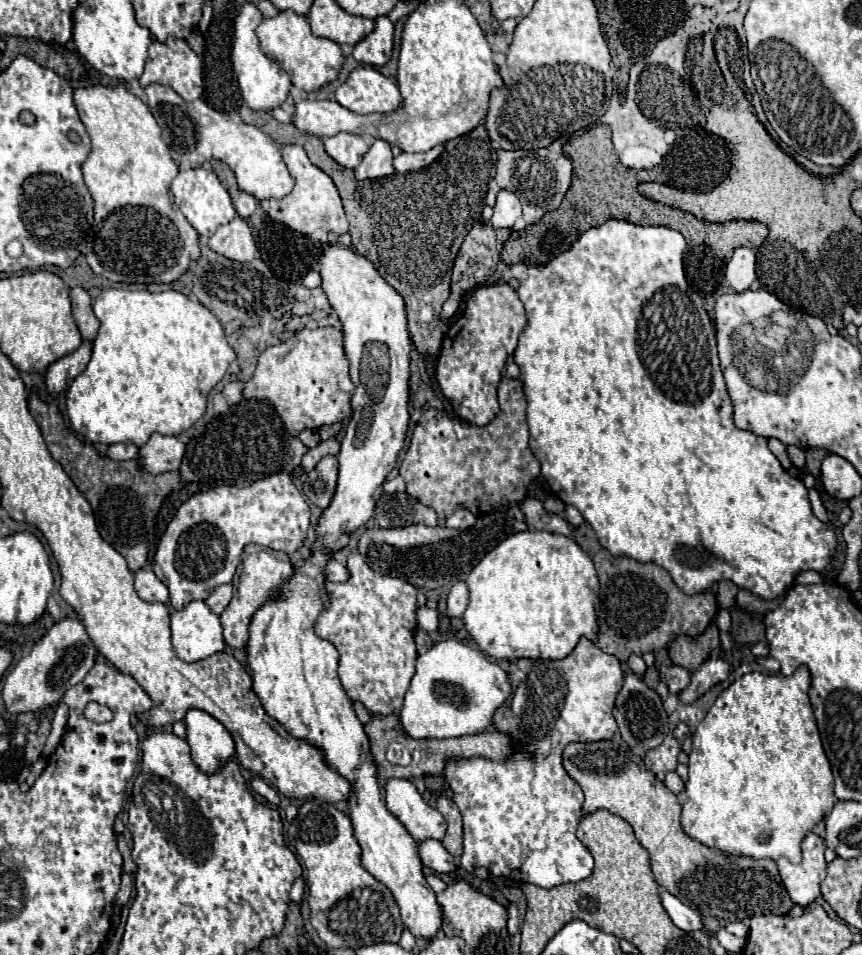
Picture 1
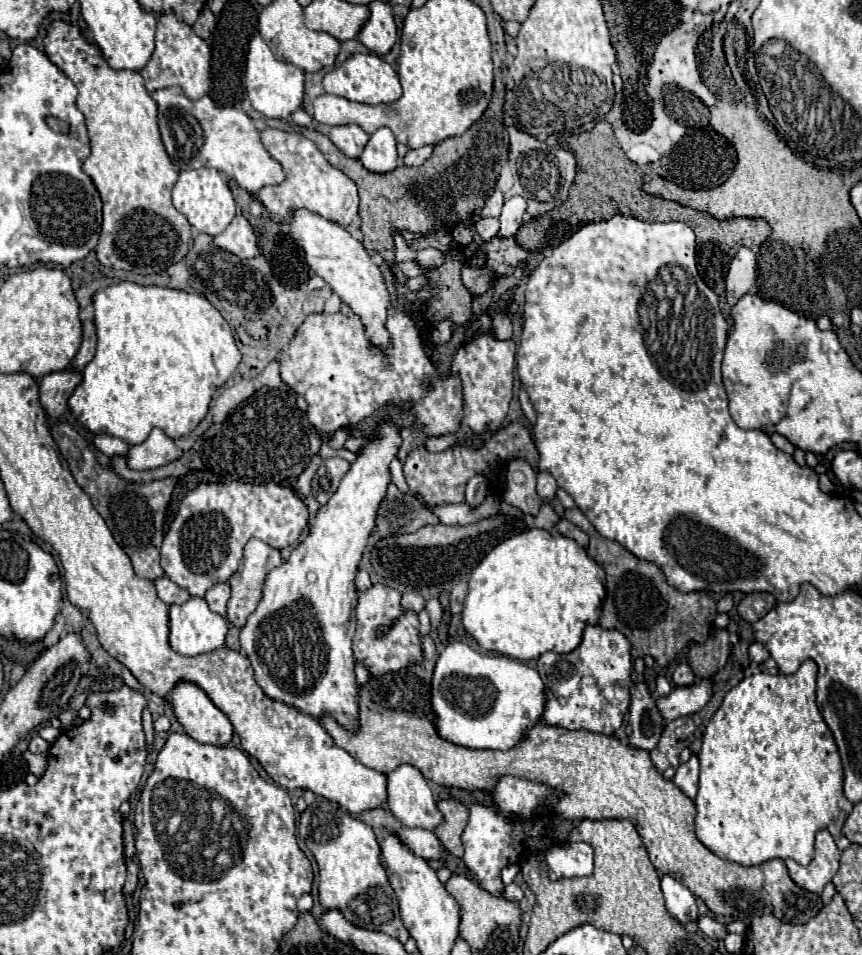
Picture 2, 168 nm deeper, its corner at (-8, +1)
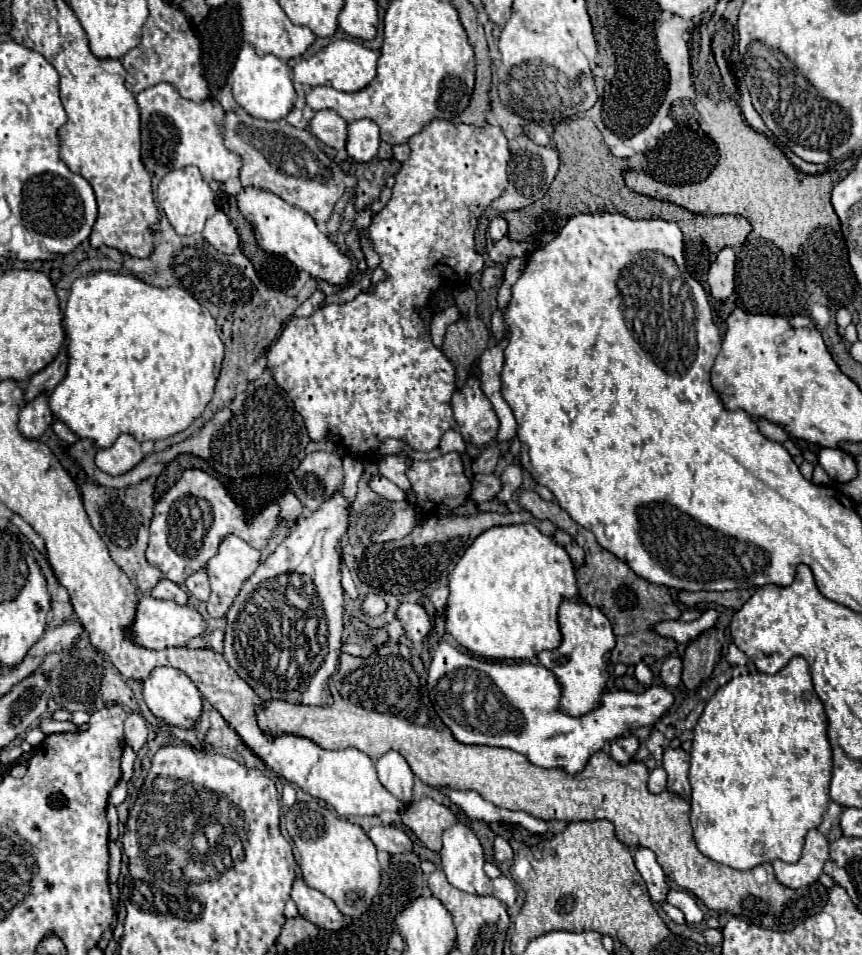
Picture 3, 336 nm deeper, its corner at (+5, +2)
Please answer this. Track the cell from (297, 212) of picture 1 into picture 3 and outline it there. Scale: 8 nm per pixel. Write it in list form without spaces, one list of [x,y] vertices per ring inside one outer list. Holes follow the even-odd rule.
[[[234,108],[234,110],[226,112],[224,126],[226,126],[226,130],[224,130],[226,148],[242,158],[242,168],[240,168],[242,186],[256,186],[256,188],[262,188],[262,190],[270,190],[276,196],[280,196],[284,202],[288,202],[288,204],[304,210],[306,214],[310,214],[318,226],[326,224],[326,220],[332,214],[334,204],[344,194],[344,172],[338,166],[338,162],[334,158],[330,158],[318,146],[318,140],[308,130],[294,128],[286,120],[278,120],[278,122],[258,120],[258,118],[252,118],[250,114],[246,114],[242,108]],[[298,168],[304,168],[304,172],[300,176],[298,176]]]

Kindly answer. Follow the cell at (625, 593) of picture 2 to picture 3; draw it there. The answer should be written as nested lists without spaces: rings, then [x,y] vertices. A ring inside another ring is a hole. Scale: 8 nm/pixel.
[[[520,490],[518,504],[524,510],[528,510],[534,518],[550,520],[554,526],[568,532],[578,542],[578,546],[582,546],[582,550],[586,554],[586,564],[582,568],[576,568],[578,592],[580,592],[580,598],[584,598],[590,606],[600,608],[612,624],[612,630],[616,636],[616,646],[610,654],[612,664],[622,662],[622,664],[630,666],[630,664],[642,662],[644,656],[664,658],[676,650],[674,640],[664,640],[652,632],[656,622],[678,620],[678,616],[682,612],[682,606],[672,598],[672,594],[668,592],[666,586],[658,586],[644,578],[638,578],[626,562],[616,558],[612,552],[600,548],[598,542],[594,540],[594,534],[590,530],[582,528],[580,524],[576,524],[556,502],[542,500],[534,490]]]

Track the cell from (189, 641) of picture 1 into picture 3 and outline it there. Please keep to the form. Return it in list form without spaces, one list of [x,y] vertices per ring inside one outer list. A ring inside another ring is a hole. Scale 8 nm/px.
[[[142,596],[136,604],[136,616],[128,626],[128,640],[136,646],[150,650],[164,650],[170,646],[184,646],[190,638],[200,636],[206,630],[206,620],[192,606],[180,606],[168,600],[156,600],[152,596]]]

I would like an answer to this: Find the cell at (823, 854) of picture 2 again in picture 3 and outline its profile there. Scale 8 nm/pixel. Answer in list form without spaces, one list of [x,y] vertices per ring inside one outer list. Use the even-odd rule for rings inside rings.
[[[812,828],[806,834],[802,858],[796,864],[786,864],[782,860],[776,860],[772,862],[772,866],[780,884],[788,888],[800,888],[818,880],[826,860],[828,860],[828,840],[816,828]]]

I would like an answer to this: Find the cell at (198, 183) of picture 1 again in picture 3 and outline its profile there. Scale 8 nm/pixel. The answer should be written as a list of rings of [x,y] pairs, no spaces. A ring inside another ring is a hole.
[[[194,166],[188,168],[180,168],[180,170],[170,170],[158,184],[156,190],[156,198],[168,218],[168,222],[172,224],[172,228],[180,234],[180,236],[190,236],[194,232],[202,232],[204,222],[218,212],[216,208],[216,196],[212,192],[212,188],[208,186],[208,182],[202,178],[200,170],[196,170]]]

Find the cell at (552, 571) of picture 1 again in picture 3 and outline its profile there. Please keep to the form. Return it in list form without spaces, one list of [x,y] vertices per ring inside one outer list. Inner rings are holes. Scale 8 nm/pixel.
[[[532,524],[494,526],[484,530],[450,574],[446,632],[468,652],[488,660],[530,660],[540,650],[554,650],[560,640],[556,612],[562,600],[578,600],[574,564],[566,550]]]

